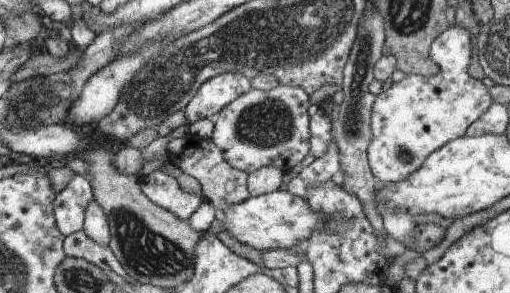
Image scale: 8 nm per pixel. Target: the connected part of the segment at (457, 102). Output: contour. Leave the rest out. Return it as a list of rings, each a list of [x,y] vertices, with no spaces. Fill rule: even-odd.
[[[441,69],[432,77],[418,74],[406,75],[401,81],[393,83],[387,90],[376,96],[371,113],[372,143],[367,149],[371,172],[381,183],[404,181],[410,173],[416,172],[437,149],[467,133],[468,127],[480,119],[492,105],[489,89],[472,78],[468,71]]]

